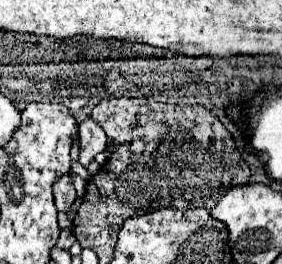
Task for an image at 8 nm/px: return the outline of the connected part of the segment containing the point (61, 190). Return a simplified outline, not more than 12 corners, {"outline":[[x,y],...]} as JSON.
{"outline":[[65,174],[53,184],[57,210],[69,210],[77,198]]}

